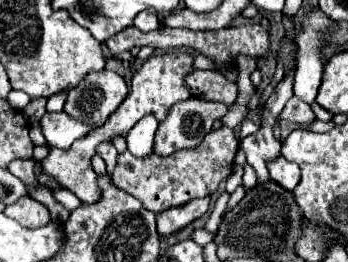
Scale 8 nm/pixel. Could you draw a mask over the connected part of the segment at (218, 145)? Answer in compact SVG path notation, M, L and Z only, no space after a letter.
M223 126L219 130L211 130L205 136L203 144L199 148L195 148L195 152L179 150L169 158L161 158L157 154L151 154L147 158L135 158L129 152L123 152L117 158L117 166L111 174L111 178L117 188L129 192L137 200L141 200L143 208L157 214L163 210L181 206L187 200L213 194L217 190L219 182L227 180L227 176L231 174L237 148L239 148L239 144L233 136L233 130Z

